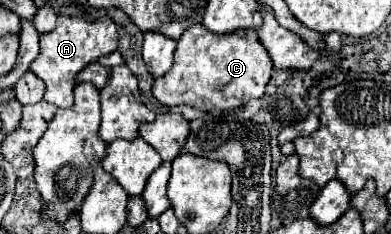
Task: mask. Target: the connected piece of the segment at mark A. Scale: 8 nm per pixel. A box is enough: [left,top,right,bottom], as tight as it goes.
[29,16,119,108]

